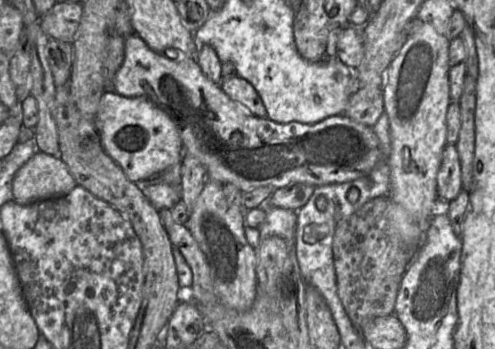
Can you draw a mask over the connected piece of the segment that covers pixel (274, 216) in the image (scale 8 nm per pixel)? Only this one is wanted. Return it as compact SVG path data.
M275 206L260 207L267 210L266 220L259 228L245 224L245 234L248 241L256 248L262 238L273 235L292 241L297 227L297 211Z

